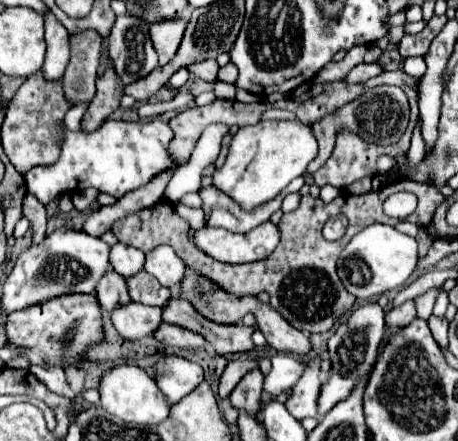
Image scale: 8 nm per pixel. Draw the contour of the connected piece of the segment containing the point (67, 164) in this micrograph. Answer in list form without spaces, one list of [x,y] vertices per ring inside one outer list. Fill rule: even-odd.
[[[107,119],[95,131],[85,131],[83,127],[77,131],[69,131],[65,123],[61,123],[61,153],[59,159],[51,165],[35,167],[25,175],[25,183],[29,193],[33,193],[43,205],[61,193],[73,193],[87,187],[95,187],[97,191],[105,191],[115,199],[123,197],[127,191],[137,189],[147,183],[153,175],[161,173],[161,169],[173,167],[169,159],[167,145],[171,141],[171,129],[165,121],[117,121]]]

